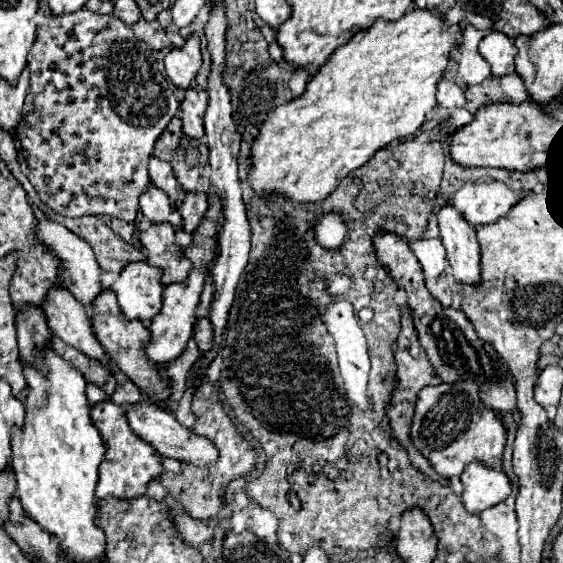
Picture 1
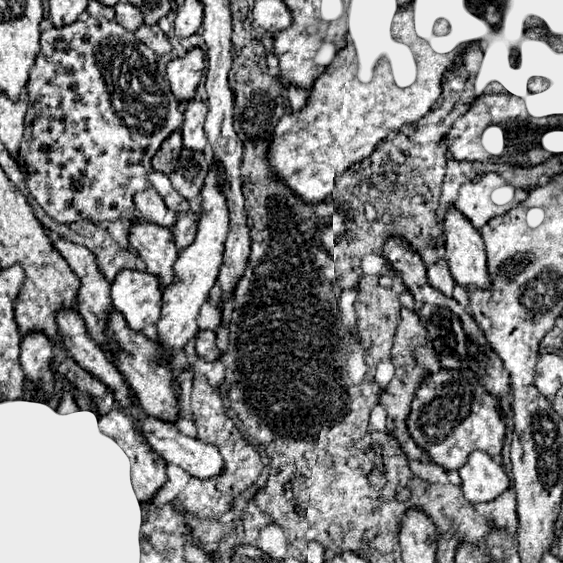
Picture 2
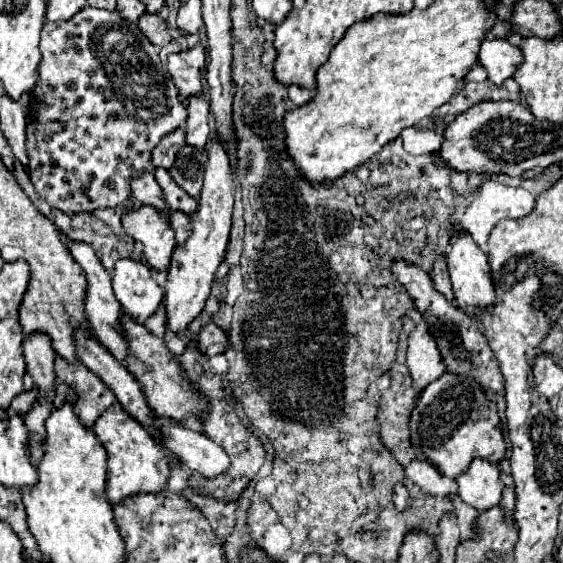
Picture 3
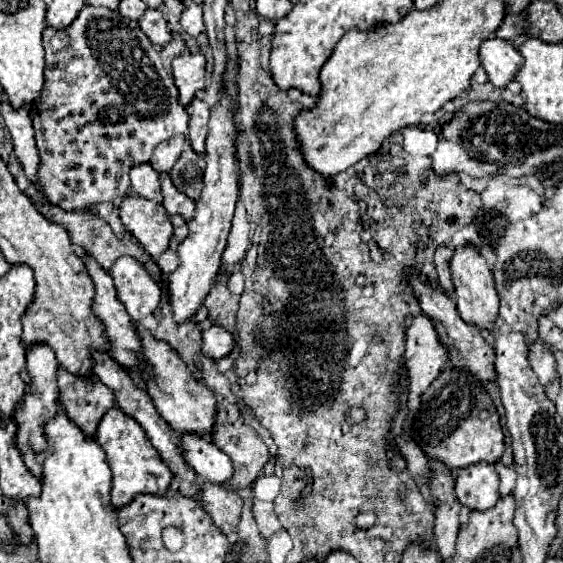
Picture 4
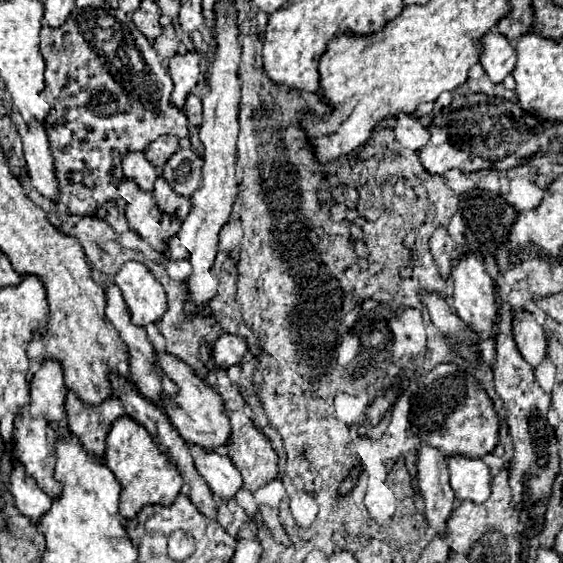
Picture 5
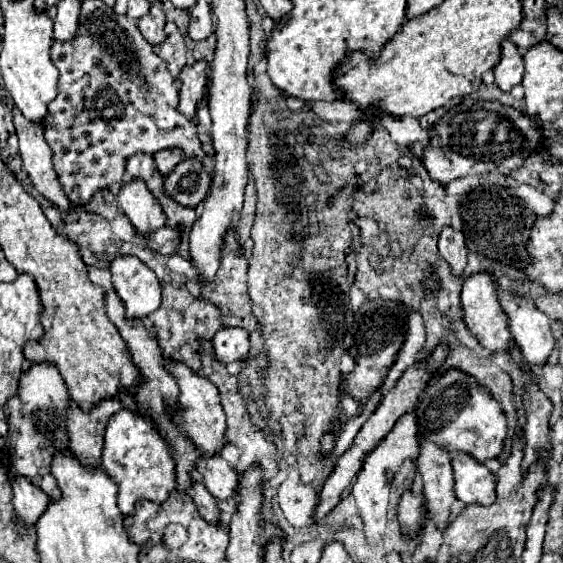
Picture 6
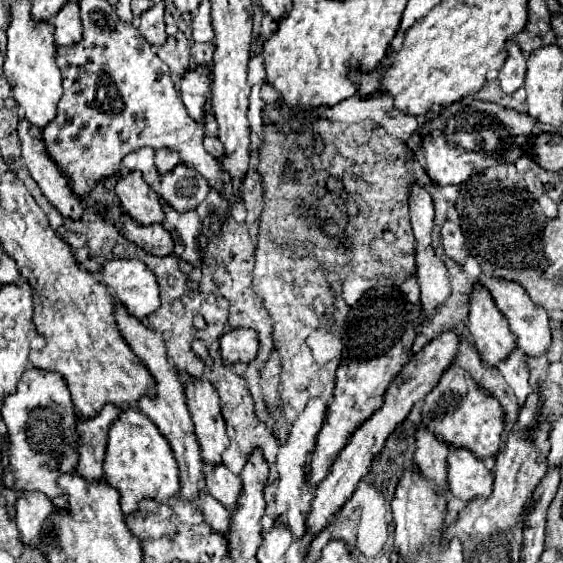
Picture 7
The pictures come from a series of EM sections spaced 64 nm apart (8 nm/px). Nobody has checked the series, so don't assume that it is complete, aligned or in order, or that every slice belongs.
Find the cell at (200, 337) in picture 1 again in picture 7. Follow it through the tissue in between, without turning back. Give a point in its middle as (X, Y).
(241, 345)

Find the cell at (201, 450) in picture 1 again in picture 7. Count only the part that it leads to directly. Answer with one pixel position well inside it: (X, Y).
(223, 485)

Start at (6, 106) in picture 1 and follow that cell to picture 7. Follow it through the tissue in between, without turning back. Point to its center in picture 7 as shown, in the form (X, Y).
(54, 186)

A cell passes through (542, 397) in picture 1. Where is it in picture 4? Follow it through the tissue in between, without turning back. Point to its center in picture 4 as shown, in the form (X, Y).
(542, 361)

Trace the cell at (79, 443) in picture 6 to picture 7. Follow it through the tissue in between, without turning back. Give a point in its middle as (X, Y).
(93, 433)

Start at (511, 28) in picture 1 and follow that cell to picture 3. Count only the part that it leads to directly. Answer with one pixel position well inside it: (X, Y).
(531, 17)

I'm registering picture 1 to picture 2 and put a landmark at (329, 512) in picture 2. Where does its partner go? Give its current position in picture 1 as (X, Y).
(329, 520)

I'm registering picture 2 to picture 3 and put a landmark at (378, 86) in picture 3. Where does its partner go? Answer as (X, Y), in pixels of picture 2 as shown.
(378, 78)

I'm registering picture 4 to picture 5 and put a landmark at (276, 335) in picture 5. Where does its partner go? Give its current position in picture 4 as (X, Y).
(282, 342)

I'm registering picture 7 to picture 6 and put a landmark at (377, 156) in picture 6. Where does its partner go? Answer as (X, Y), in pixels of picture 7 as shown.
(377, 156)

